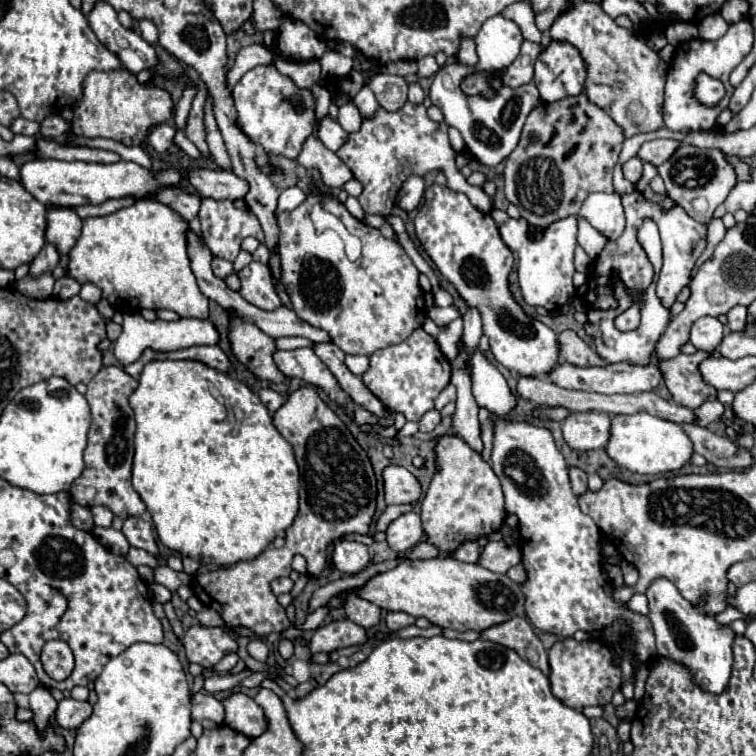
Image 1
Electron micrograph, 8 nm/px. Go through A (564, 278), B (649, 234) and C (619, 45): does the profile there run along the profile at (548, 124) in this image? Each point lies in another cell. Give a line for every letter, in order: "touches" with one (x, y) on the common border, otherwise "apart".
A: touches (549, 224)
B: apart
C: touches (606, 112)

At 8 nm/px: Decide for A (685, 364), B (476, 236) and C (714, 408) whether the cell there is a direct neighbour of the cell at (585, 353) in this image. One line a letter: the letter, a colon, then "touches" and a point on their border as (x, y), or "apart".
A: apart
B: touches (559, 348)
C: apart

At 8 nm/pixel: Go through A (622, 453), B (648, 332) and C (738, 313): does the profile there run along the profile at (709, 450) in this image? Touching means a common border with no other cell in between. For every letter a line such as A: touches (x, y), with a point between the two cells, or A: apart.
A: touches (689, 438)
B: apart
C: apart

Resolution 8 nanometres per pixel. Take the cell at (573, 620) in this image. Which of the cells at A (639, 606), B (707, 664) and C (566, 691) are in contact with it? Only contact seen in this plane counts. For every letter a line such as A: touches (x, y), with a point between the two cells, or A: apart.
A: touches (635, 612)
B: touches (653, 633)
C: touches (564, 637)

